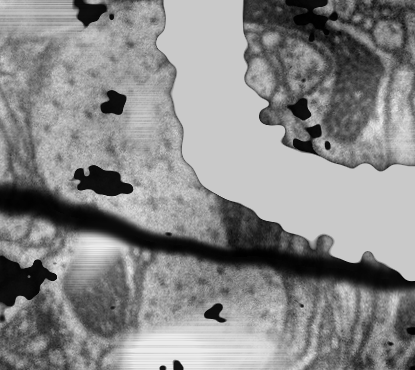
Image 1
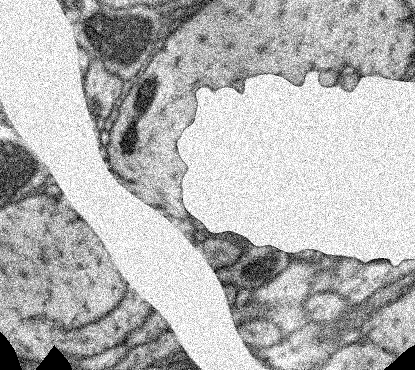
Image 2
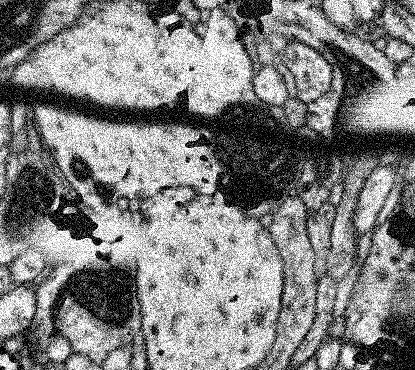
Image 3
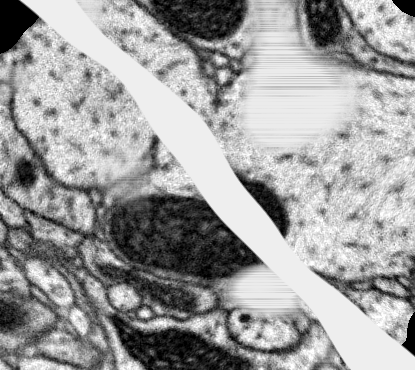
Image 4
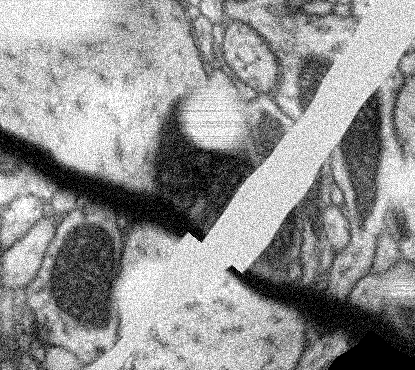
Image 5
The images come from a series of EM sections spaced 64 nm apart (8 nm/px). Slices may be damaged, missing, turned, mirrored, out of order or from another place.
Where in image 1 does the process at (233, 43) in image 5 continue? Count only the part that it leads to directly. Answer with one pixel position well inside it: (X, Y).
(303, 67)

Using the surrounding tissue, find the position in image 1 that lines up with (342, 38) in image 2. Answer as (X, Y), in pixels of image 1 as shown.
(141, 62)

